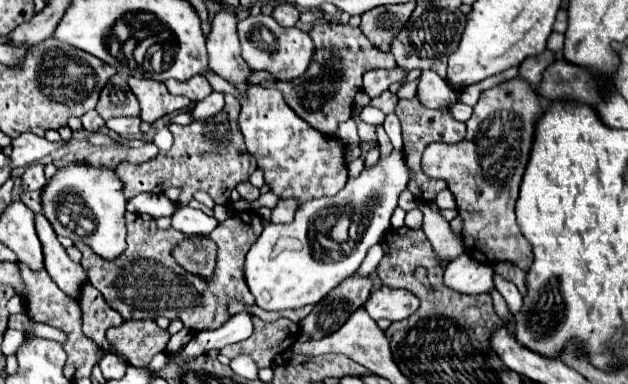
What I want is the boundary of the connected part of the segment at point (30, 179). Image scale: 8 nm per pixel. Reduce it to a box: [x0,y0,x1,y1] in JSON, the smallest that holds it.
[21,164,45,192]

